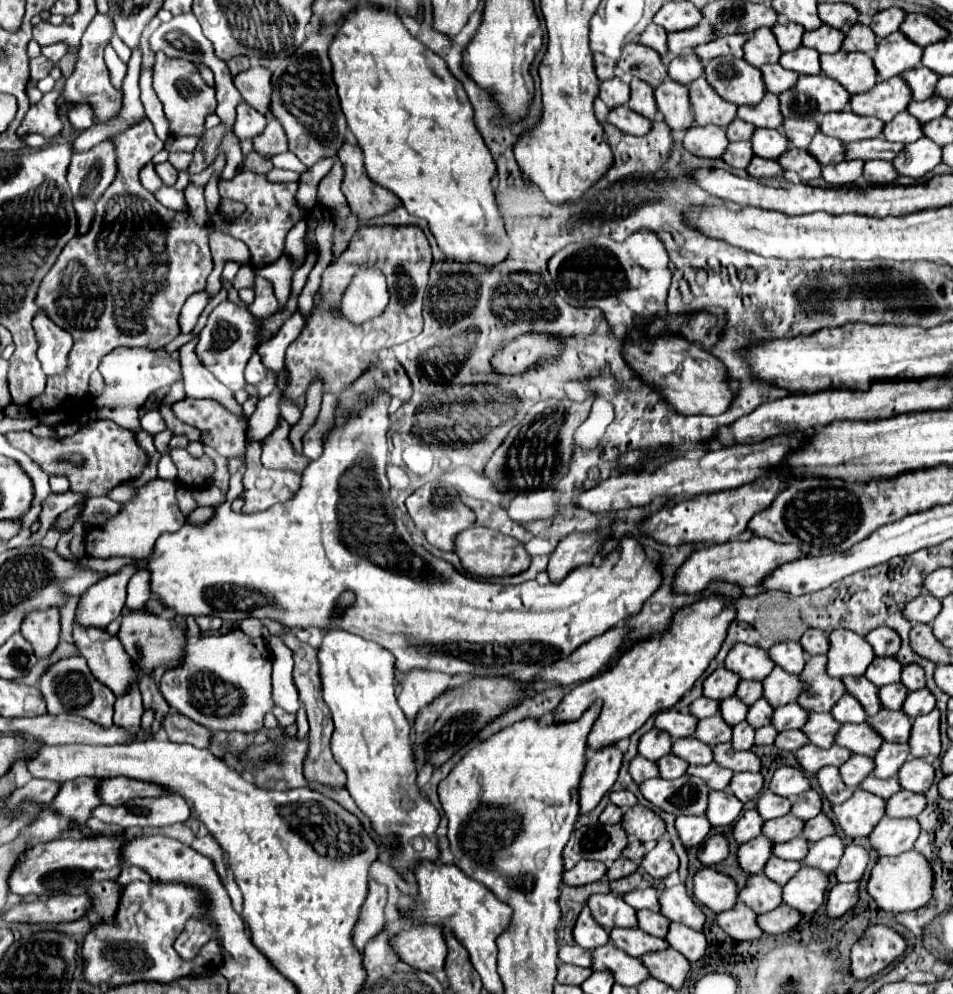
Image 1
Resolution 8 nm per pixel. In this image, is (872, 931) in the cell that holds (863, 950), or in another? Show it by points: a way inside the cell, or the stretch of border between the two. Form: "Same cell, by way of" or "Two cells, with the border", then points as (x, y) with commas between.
Same cell, by way of (868, 941)

